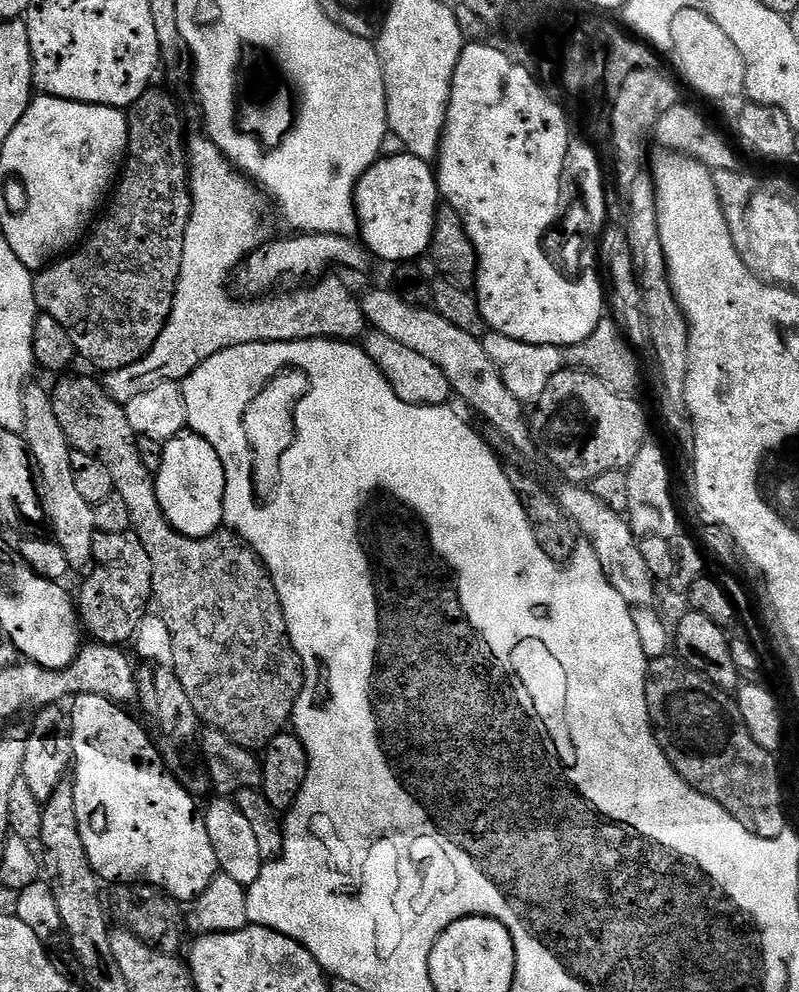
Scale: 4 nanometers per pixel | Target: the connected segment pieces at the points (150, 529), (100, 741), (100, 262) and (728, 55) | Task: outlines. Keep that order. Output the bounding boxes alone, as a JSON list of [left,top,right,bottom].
[[51,375,304,753],[71,694,218,902],[32,91,192,374],[666,8,746,102]]

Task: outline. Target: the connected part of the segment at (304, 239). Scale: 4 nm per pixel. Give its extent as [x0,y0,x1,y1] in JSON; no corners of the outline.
[234,232,372,298]

